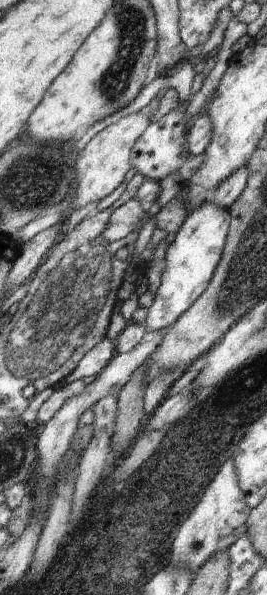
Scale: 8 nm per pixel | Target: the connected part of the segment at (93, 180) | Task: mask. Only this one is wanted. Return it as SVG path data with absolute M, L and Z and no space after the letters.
M139 111L127 115L100 131L86 144L75 160L77 188L71 200L71 208L77 210L91 202L99 202L109 196L115 188L121 186L121 182L125 180L131 168L130 150L135 146L141 134L147 130L151 121L152 116L149 112Z

